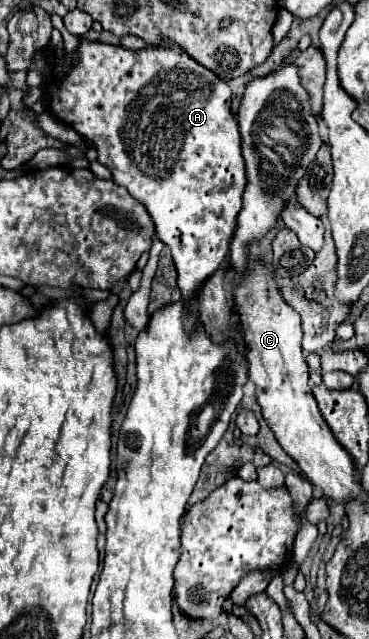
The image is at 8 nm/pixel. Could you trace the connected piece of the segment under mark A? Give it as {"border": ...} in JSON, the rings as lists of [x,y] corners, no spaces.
{"border":[[[82,41],[76,57],[76,63],[70,59],[70,71],[64,81],[52,77],[48,83],[50,111],[80,137],[96,143],[98,159],[112,171],[114,183],[126,187],[134,199],[140,199],[148,207],[148,215],[156,223],[158,239],[172,251],[182,299],[190,303],[188,311],[194,311],[196,287],[220,267],[230,251],[230,239],[246,187],[238,123],[230,113],[230,87],[212,71],[184,55],[180,47],[128,51],[100,41]]]}

